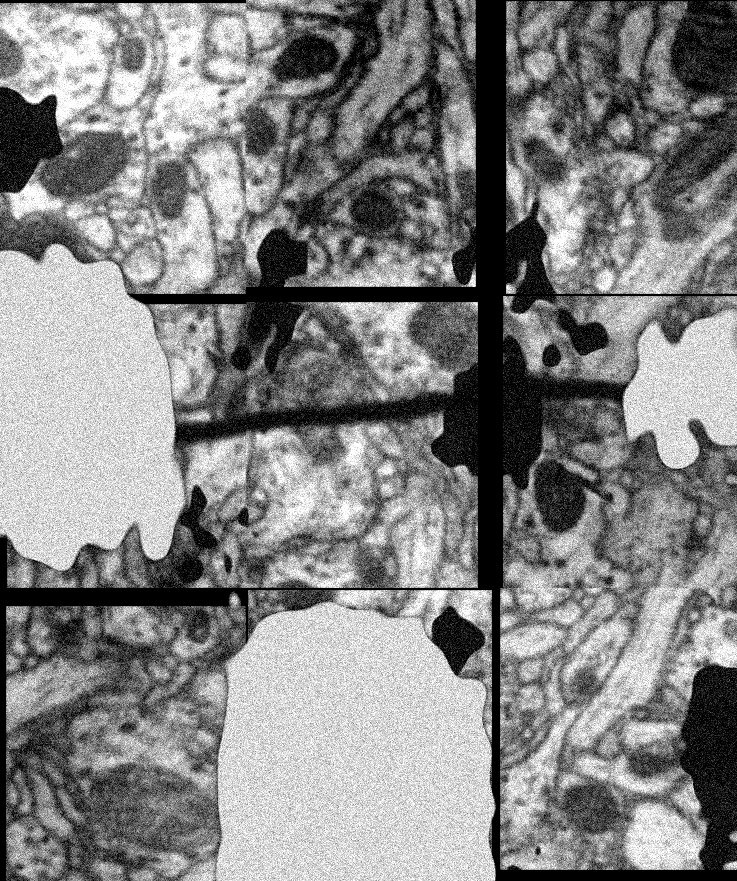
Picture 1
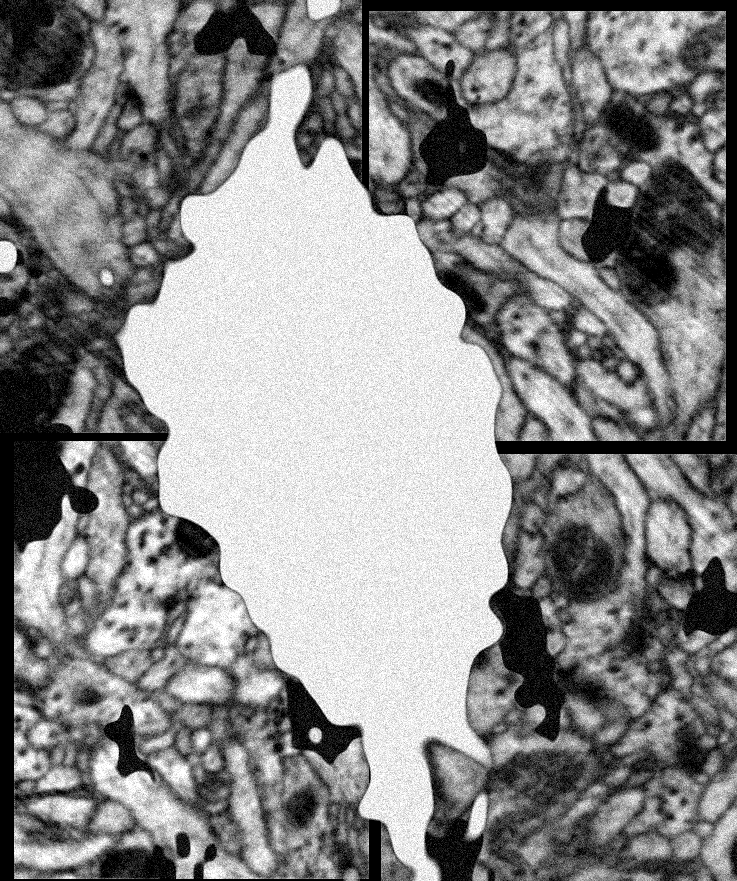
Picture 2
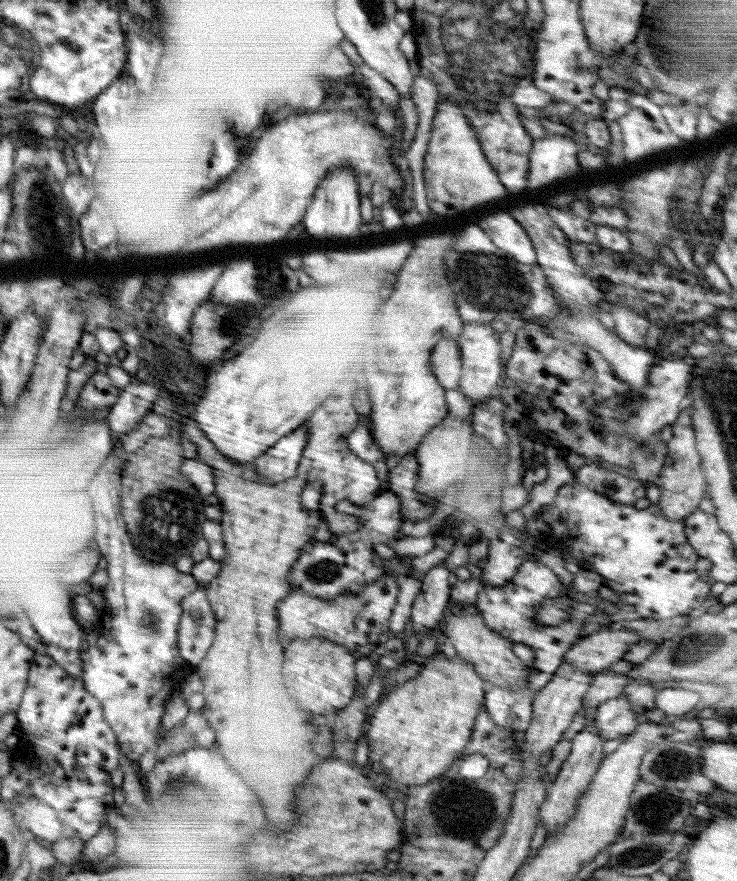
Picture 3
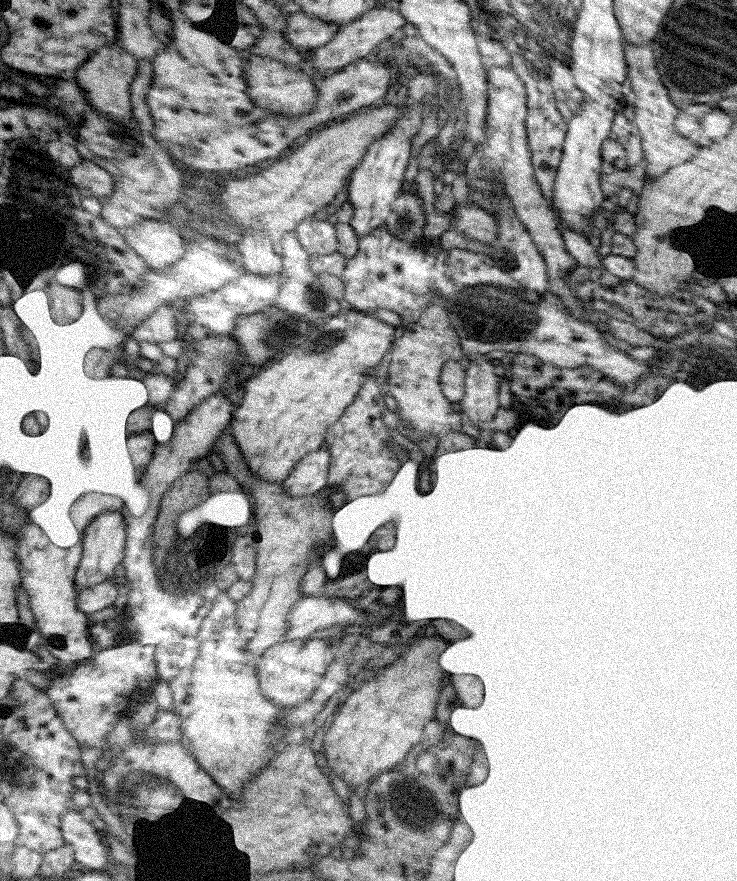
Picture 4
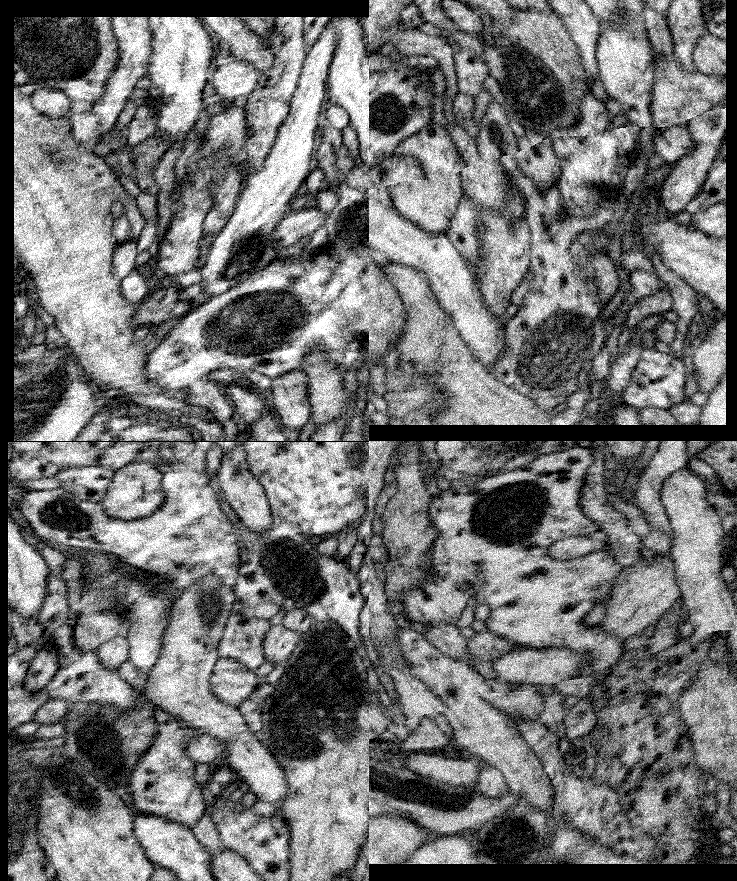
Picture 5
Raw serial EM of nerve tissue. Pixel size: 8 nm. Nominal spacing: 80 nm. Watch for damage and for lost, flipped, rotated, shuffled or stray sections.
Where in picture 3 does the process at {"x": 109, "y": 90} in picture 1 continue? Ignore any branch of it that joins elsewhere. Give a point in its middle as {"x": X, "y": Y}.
{"x": 116, "y": 117}

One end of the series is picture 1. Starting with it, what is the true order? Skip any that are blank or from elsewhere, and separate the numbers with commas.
1, 5, 2, 4, 3

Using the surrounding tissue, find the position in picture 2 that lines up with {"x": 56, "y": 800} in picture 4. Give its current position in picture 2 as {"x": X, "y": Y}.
{"x": 647, "y": 781}

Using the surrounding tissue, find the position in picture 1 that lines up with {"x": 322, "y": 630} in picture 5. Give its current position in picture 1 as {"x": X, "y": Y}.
{"x": 50, "y": 216}

